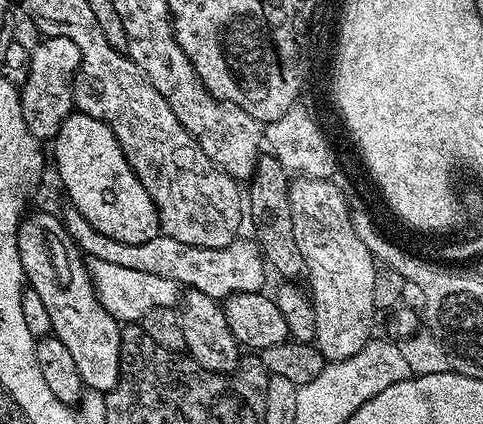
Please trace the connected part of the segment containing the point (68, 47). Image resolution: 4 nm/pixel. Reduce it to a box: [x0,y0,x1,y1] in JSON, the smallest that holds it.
[19,36,81,142]

